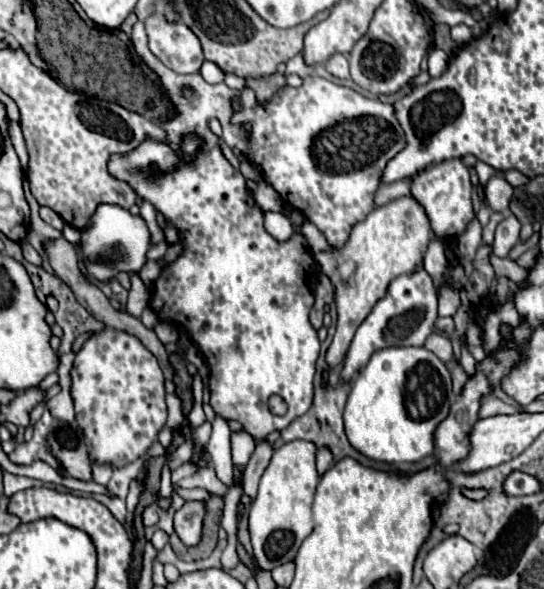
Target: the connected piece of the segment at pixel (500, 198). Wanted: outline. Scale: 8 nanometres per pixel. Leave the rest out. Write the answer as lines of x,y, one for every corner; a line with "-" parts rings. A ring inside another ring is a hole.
502,175
490,177
490,181
486,183
486,199
488,199
488,205
492,211
508,213
508,203
512,199
510,183

